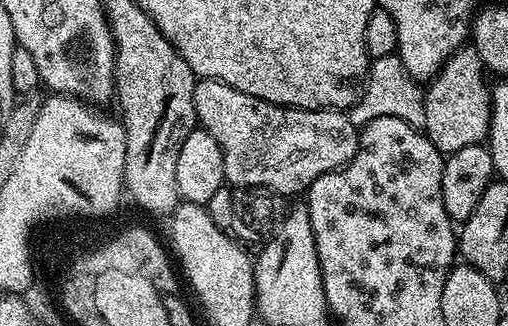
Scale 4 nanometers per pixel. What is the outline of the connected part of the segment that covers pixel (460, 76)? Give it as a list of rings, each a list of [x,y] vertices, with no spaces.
[[[462,46],[455,54],[451,54],[451,58],[445,60],[445,65],[438,70],[432,80],[428,81],[424,89],[426,122],[423,131],[429,141],[443,154],[463,150],[463,146],[480,144],[488,137],[491,88],[488,83],[485,85],[485,76],[487,77],[486,66],[476,50],[472,46]]]

